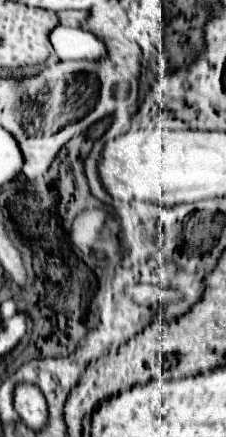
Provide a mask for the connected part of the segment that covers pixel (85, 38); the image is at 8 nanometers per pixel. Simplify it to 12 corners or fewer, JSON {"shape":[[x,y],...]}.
{"shape":[[55,27],[49,43],[59,59],[97,59],[105,45],[91,33]]}

